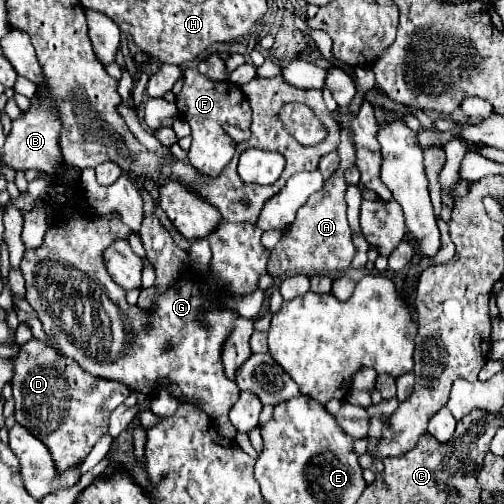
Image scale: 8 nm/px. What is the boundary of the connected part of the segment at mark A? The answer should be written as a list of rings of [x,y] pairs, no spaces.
[[[341,131],[341,143],[337,147],[339,157],[341,157],[341,165],[339,169],[331,175],[331,179],[325,181],[323,189],[313,193],[307,203],[303,207],[299,207],[297,217],[287,229],[285,235],[281,239],[281,243],[277,243],[277,247],[271,251],[271,259],[269,259],[269,273],[273,277],[291,277],[297,275],[297,263],[301,261],[301,257],[305,257],[305,261],[309,261],[307,269],[309,271],[321,271],[321,273],[335,273],[335,271],[345,271],[351,265],[351,259],[355,255],[355,247],[351,241],[351,229],[347,223],[347,203],[345,203],[345,179],[343,173],[345,169],[353,167],[353,145],[349,143],[349,135],[345,135],[345,131]]]

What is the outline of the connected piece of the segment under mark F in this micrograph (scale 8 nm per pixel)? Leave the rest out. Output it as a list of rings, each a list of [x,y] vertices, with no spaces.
[[[191,63],[185,67],[185,85],[177,95],[177,107],[191,125],[193,143],[187,159],[207,177],[221,175],[235,153],[235,141],[227,135],[223,125],[235,125],[239,129],[249,129],[251,125],[251,107],[241,87],[233,83],[213,83],[197,71],[197,63]]]

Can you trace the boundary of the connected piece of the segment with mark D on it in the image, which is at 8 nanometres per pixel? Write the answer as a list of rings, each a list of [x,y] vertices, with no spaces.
[[[37,339],[21,345],[13,377],[15,419],[29,433],[45,433],[39,435],[39,439],[49,447],[59,471],[79,465],[89,455],[93,445],[107,431],[113,409],[117,409],[131,393],[123,383],[89,375],[77,361],[59,355],[59,351]]]

